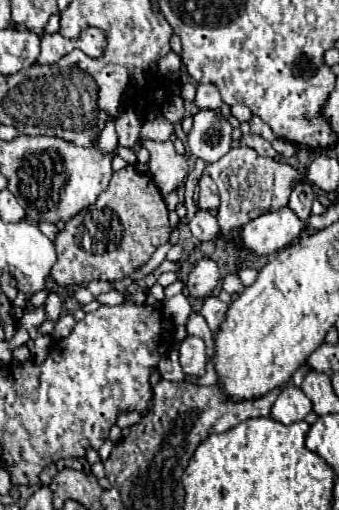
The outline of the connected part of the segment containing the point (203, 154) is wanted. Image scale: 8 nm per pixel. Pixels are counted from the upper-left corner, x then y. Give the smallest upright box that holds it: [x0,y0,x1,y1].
[188,109,232,163]

